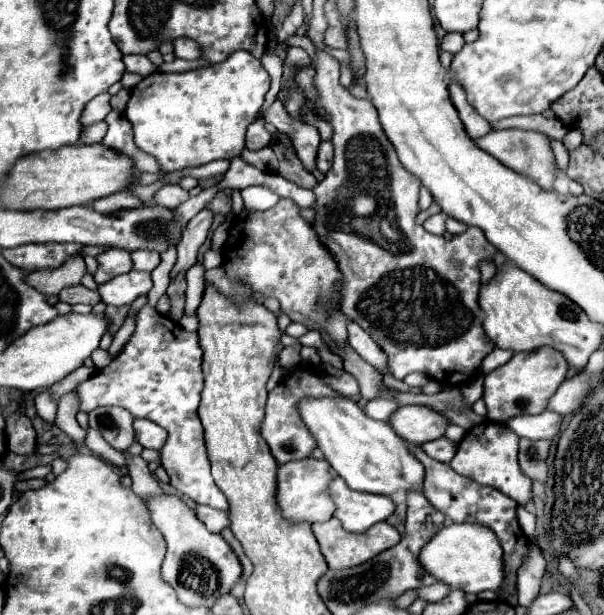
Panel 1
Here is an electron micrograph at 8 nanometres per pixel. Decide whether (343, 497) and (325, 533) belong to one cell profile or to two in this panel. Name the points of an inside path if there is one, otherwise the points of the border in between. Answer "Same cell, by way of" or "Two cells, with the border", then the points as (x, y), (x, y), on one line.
Two cells, with the border (333, 517), (339, 520), (347, 532), (357, 534), (365, 533), (371, 526), (379, 522), (387, 521)

